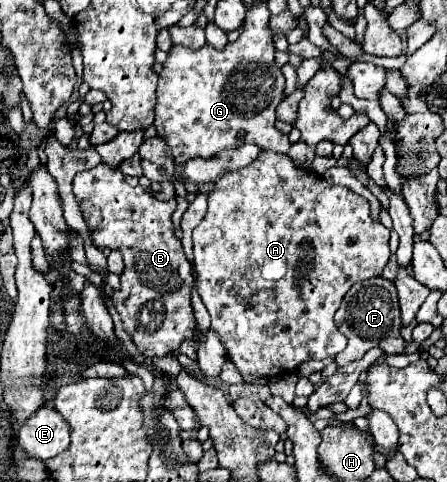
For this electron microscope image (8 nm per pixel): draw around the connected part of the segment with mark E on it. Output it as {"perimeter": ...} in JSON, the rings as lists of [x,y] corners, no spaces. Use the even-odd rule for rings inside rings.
{"perimeter":[[[41,407],[23,423],[17,441],[29,457],[47,461],[69,447],[71,427],[59,411]]]}

